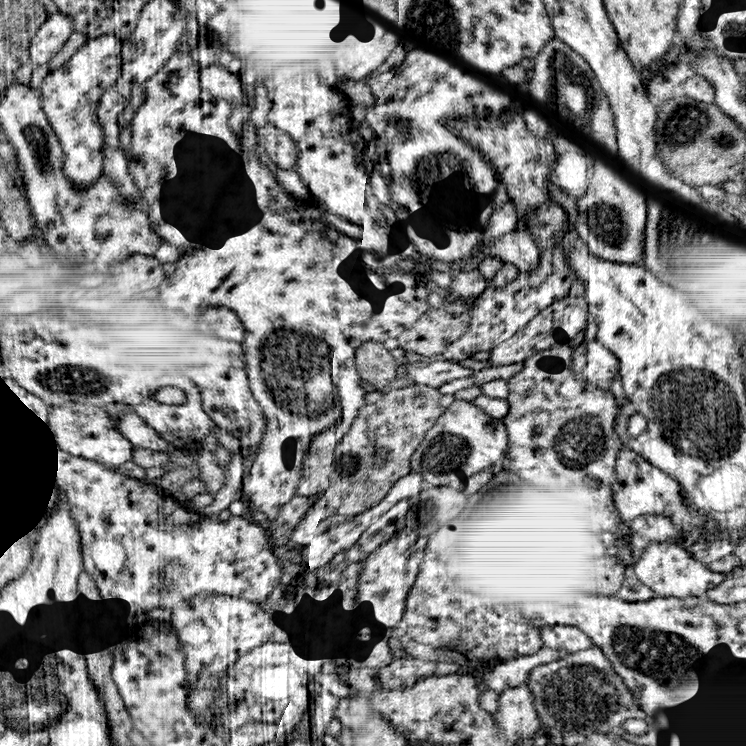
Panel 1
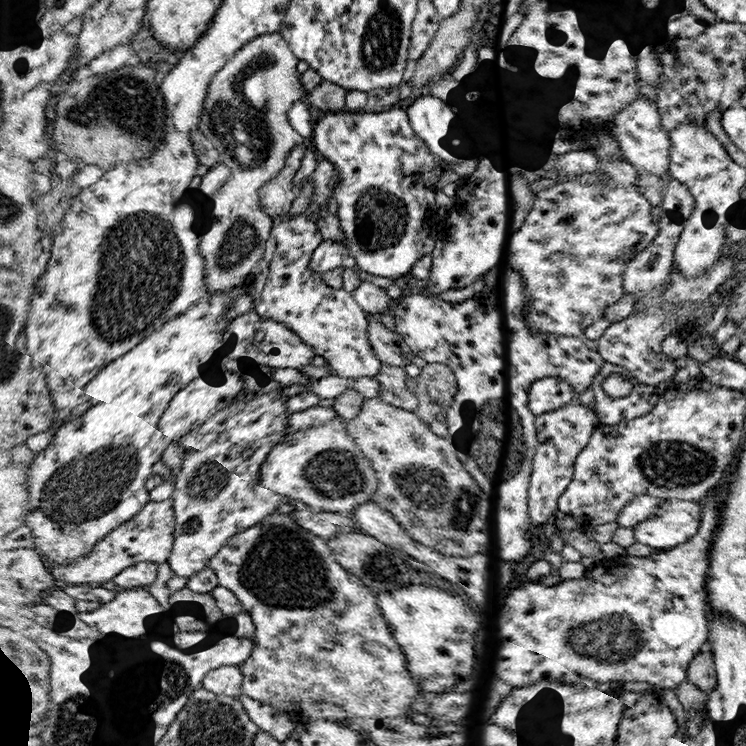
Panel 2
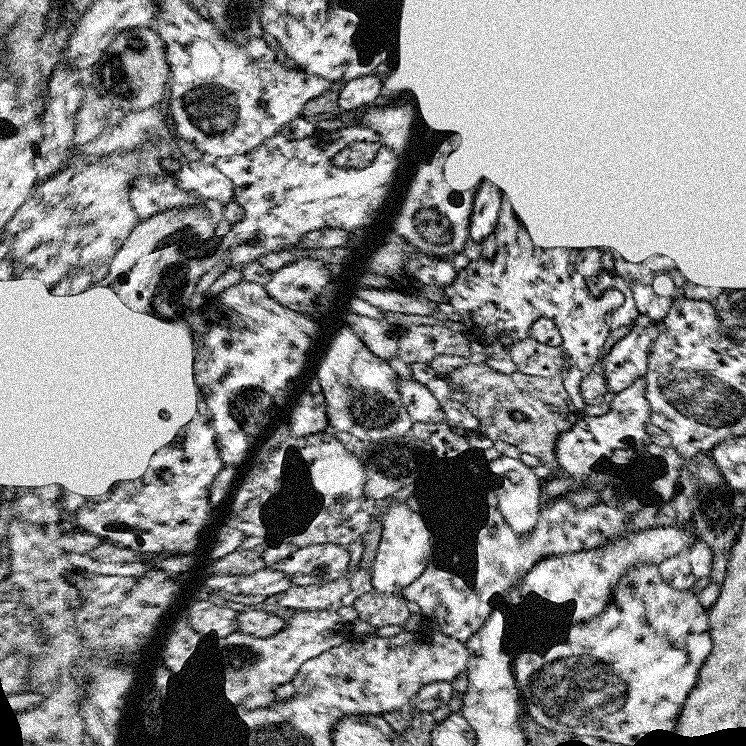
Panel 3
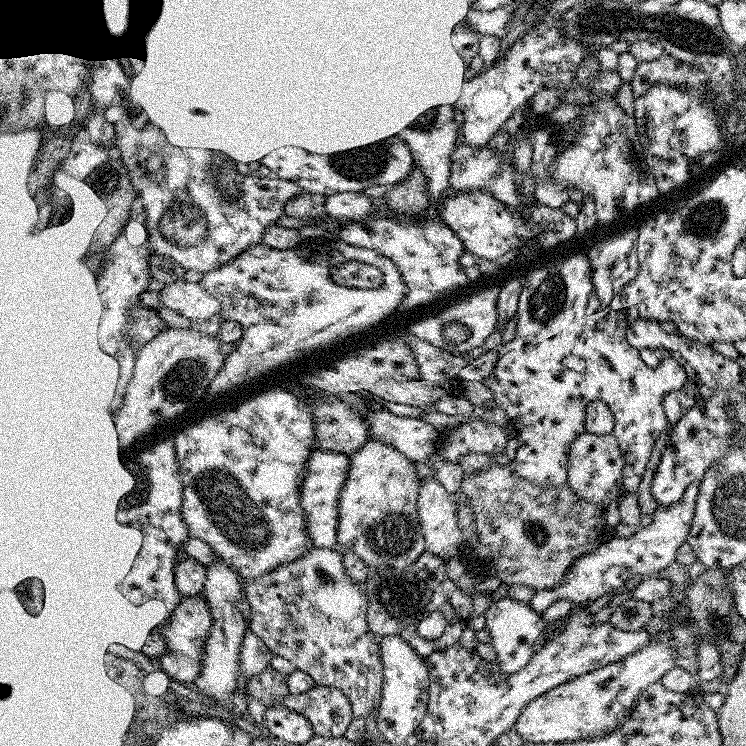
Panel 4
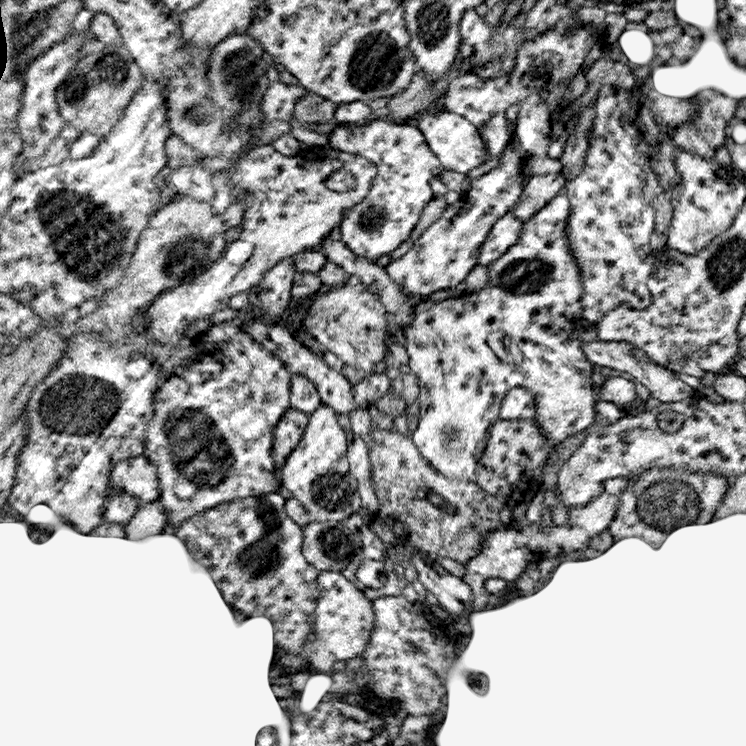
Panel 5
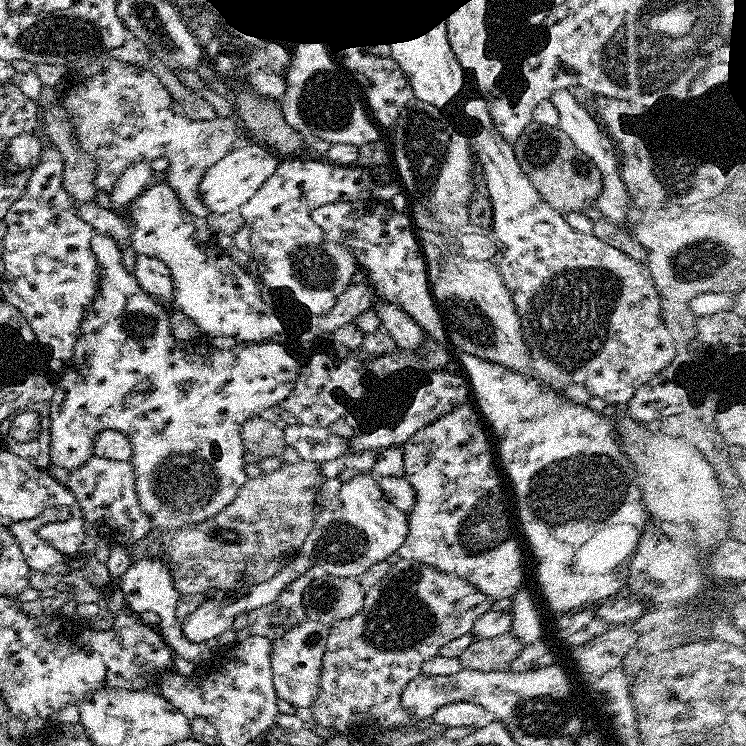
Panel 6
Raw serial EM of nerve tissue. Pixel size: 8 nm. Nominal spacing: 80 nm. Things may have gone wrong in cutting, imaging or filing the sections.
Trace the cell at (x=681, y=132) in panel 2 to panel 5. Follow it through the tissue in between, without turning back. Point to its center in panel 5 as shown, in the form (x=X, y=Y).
(x=711, y=198)

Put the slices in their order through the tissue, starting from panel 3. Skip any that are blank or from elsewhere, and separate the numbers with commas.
3, 4, 5, 6, 1, 2

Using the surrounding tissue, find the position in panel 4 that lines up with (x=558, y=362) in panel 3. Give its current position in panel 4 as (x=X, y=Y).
(x=603, y=463)

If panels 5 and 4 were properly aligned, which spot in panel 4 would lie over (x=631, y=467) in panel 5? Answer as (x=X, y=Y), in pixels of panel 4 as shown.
(x=707, y=470)

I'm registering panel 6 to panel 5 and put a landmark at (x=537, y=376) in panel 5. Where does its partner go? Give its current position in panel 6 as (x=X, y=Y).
(x=101, y=419)

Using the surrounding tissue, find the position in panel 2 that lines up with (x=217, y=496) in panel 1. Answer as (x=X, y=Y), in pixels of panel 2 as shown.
(x=563, y=563)

